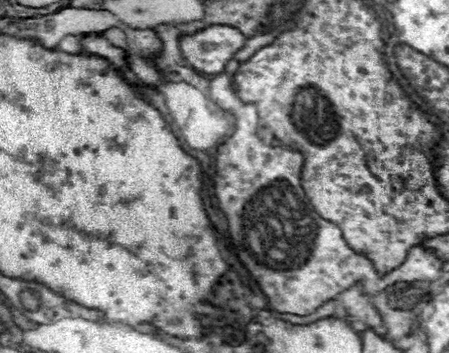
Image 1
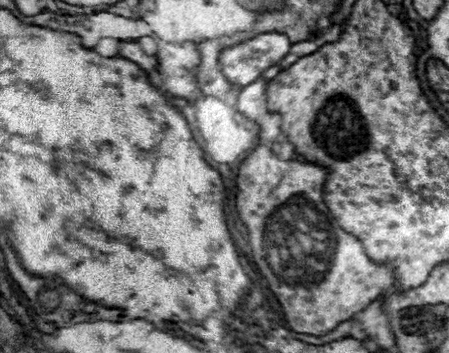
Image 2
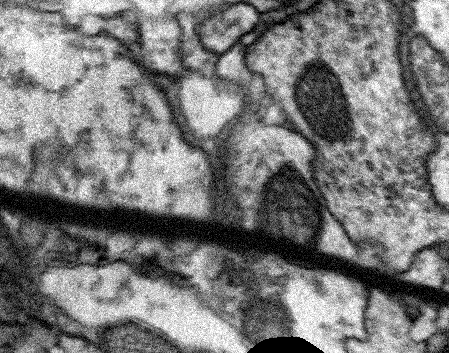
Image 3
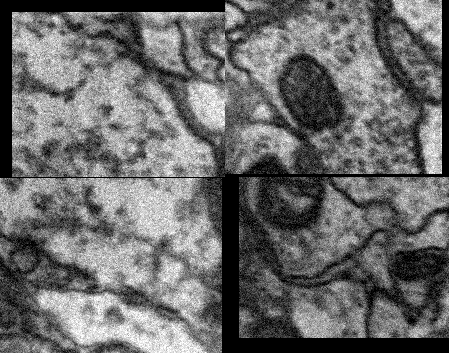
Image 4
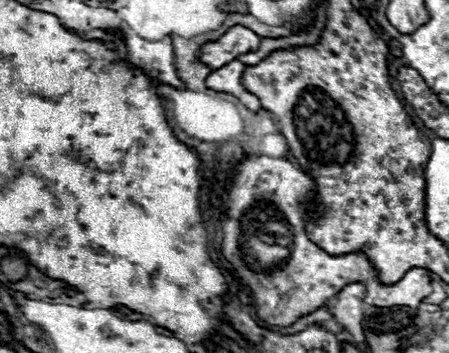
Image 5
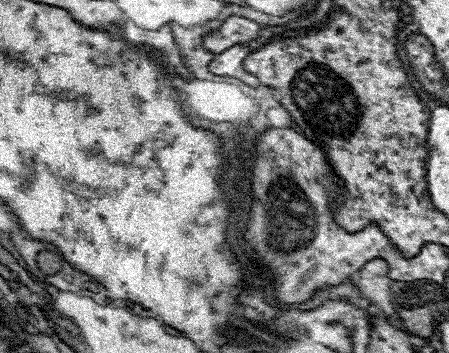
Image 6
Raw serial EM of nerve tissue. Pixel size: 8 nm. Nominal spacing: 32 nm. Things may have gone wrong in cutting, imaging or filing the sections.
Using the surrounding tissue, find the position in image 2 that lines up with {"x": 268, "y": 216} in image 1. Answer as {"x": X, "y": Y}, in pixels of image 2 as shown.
{"x": 286, "y": 231}

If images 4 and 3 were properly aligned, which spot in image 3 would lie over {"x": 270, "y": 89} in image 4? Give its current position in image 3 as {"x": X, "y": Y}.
{"x": 283, "y": 92}

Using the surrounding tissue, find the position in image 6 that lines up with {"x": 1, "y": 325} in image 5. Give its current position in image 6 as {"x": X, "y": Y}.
{"x": 35, "y": 319}

